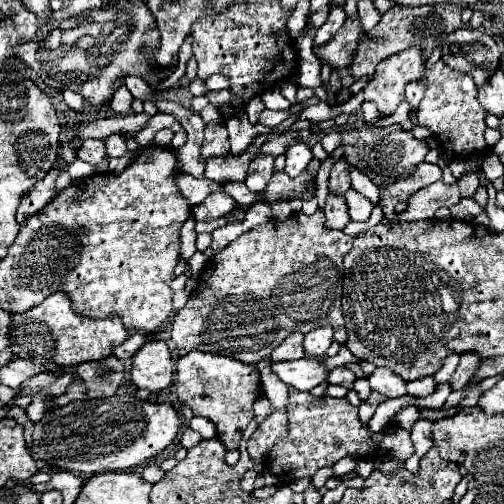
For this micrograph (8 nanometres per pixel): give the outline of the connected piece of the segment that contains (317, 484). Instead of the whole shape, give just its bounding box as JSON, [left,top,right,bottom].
[311,467,334,488]

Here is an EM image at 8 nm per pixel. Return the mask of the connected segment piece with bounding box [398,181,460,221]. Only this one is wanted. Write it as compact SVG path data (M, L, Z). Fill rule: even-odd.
M436 181L424 189L418 189L408 199L408 209L398 213L398 221L428 221L434 217L434 213L440 207L452 207L460 201L458 185L444 185L442 181Z

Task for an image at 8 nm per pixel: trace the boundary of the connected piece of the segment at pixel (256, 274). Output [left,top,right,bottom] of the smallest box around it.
[170,209,354,365]

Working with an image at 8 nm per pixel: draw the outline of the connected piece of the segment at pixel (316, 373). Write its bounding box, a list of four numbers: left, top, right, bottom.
[270,359,328,391]

